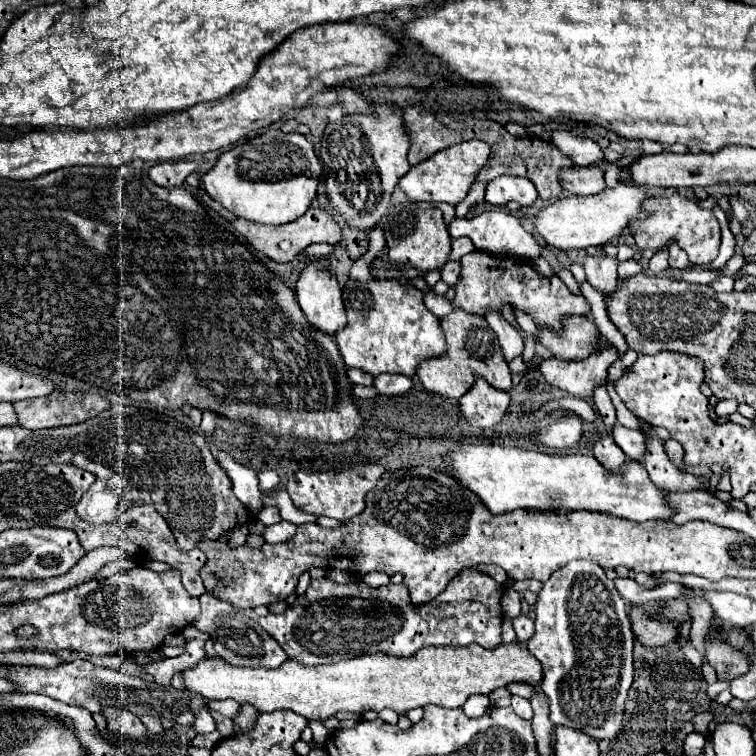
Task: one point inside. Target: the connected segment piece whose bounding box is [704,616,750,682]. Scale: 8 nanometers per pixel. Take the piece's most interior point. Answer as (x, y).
(729, 662)

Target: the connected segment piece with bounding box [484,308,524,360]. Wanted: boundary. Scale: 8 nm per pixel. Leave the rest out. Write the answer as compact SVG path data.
M492 308L486 310L484 318L490 324L490 328L498 334L498 340L500 340L500 344L504 348L506 358L512 360L514 356L520 356L522 350L524 350L524 342L522 342L520 334L514 330L514 326L498 310L492 310Z

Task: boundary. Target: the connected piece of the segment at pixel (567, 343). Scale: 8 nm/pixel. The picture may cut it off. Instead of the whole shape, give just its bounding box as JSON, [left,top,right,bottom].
[538,316,610,358]

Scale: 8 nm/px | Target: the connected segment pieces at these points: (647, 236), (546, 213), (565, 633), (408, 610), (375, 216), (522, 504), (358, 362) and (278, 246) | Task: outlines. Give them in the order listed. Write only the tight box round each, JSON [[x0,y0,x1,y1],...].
[[630,194,720,266],[534,182,648,250],[526,560,634,740],[260,568,504,666],[320,102,410,230],[442,444,672,520],[336,280,448,378],[230,208,340,262]]

